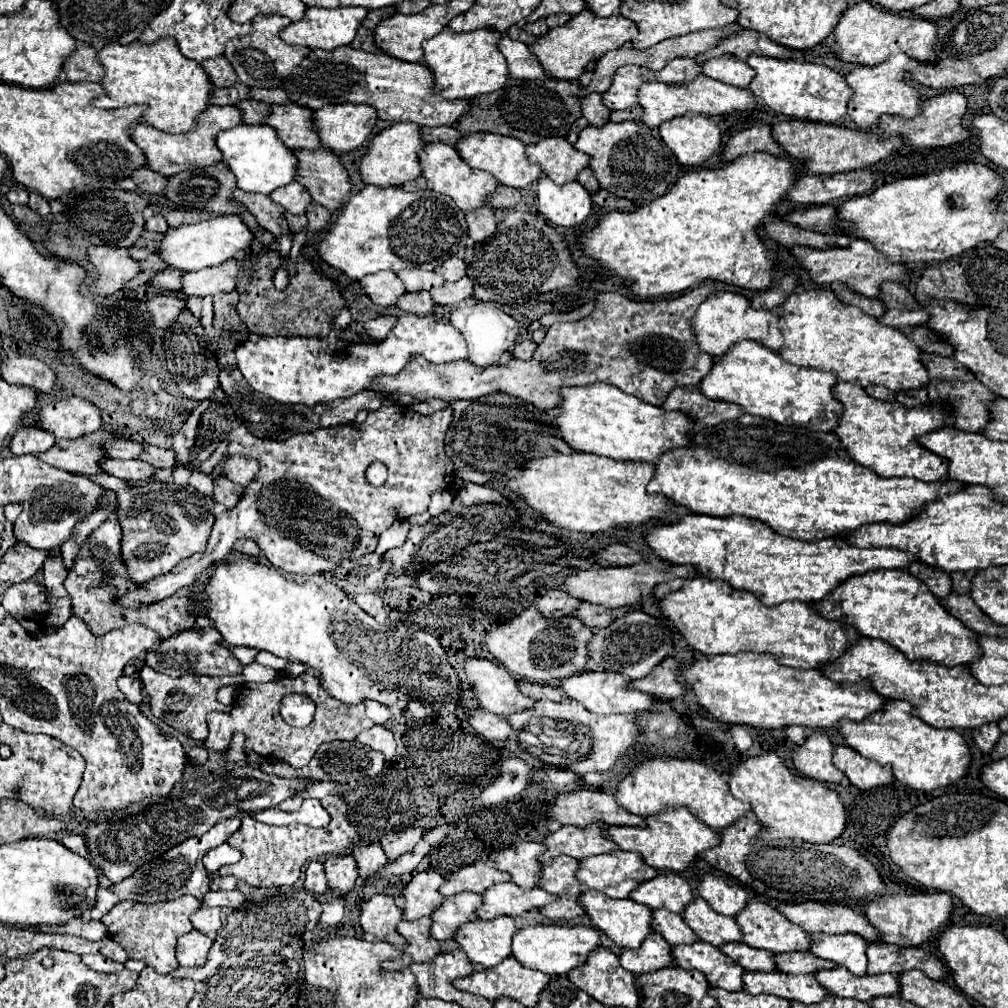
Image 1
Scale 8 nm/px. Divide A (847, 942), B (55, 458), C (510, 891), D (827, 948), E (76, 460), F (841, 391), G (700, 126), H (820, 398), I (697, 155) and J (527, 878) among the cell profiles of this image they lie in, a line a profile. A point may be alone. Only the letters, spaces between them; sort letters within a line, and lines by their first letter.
A D
B E
C
F
G I
H
J

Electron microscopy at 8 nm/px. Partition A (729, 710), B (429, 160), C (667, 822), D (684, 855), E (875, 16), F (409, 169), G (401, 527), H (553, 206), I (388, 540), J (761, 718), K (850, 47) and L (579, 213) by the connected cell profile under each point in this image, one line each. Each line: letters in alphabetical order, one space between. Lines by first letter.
A J
B
C D
E K
F
G I
H L

